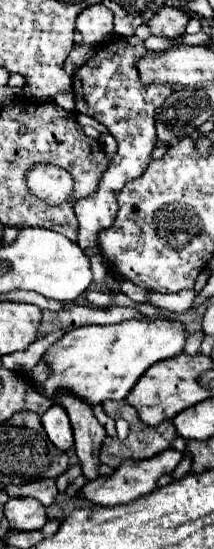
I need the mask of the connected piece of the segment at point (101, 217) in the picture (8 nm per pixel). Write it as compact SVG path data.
M116 36L116 38L110 38L110 40L102 42L100 46L96 44L96 52L92 54L92 60L88 60L88 64L84 64L84 68L76 70L76 74L72 78L72 92L74 92L74 100L76 100L76 112L92 116L98 122L106 124L108 130L112 130L110 134L118 142L118 152L116 152L116 156L112 160L110 168L106 170L98 190L92 196L88 196L88 198L76 200L76 204L74 204L74 212L76 212L78 224L80 224L78 246L88 256L98 252L98 248L96 248L96 234L102 228L108 228L114 222L114 216L116 216L116 210L118 210L114 194L128 180L138 178L146 170L146 166L150 164L150 154L152 154L154 144L156 144L156 138L154 138L154 110L160 104L164 104L164 100L174 92L174 88L170 84L140 84L140 76L136 76L136 56L148 56L148 52L152 52L152 50L148 50L138 36Z

